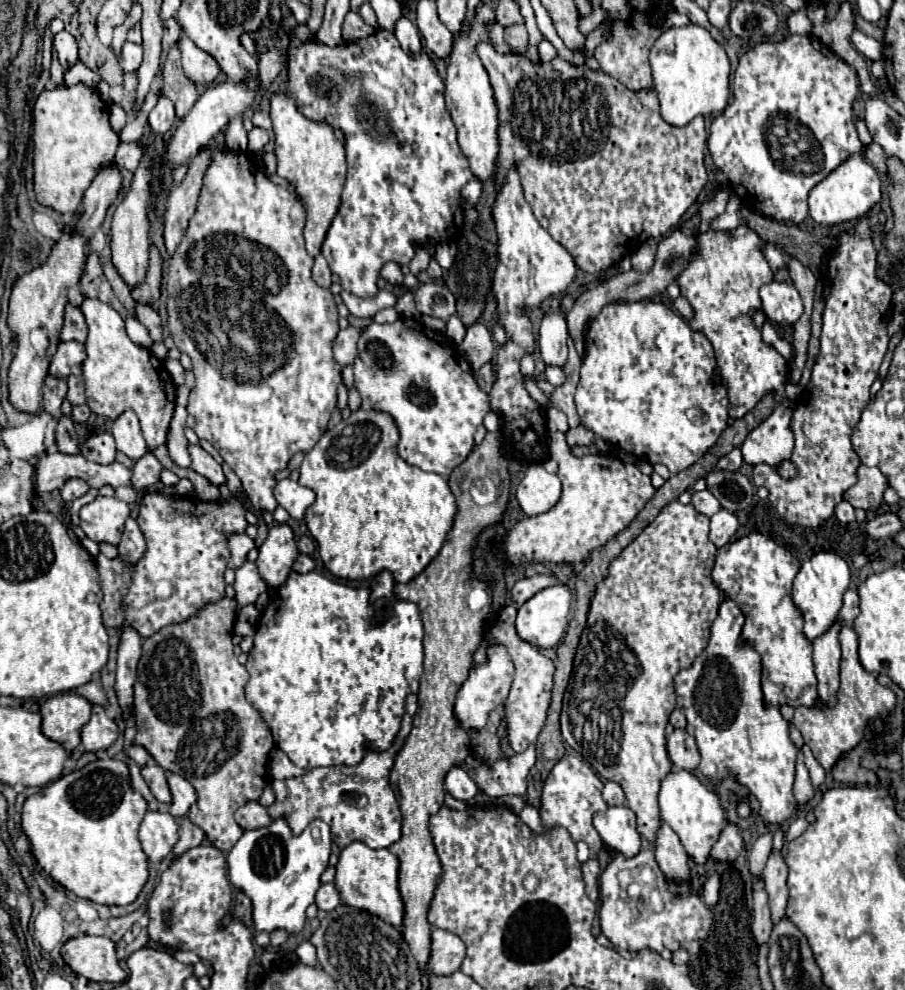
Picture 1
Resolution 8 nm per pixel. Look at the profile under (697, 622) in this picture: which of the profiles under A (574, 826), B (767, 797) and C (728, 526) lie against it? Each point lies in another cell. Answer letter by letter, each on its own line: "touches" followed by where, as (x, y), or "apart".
A: touches (589, 765)
B: touches (698, 654)
C: touches (708, 534)

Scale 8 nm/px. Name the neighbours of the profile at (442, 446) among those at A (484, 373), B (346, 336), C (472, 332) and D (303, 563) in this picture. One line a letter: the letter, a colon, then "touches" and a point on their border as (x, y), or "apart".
A: touches (479, 385)
B: touches (356, 348)
C: touches (465, 357)
D: apart

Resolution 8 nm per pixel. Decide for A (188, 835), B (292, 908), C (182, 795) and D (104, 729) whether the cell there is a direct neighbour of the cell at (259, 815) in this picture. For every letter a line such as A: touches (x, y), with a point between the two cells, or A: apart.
A: apart
B: touches (259, 828)
C: apart
D: apart

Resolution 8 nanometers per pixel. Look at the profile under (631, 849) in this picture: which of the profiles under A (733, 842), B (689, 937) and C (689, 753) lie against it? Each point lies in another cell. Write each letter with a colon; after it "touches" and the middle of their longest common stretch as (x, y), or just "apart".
A: apart
B: touches (626, 856)
C: apart

